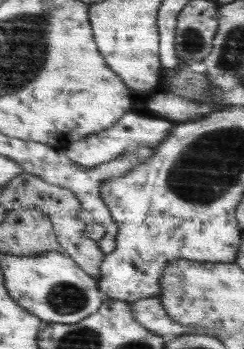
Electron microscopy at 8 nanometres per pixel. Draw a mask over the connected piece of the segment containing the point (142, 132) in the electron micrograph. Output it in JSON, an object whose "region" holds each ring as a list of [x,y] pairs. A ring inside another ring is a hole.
{"region":[[[130,109],[109,129],[88,135],[84,139],[72,142],[62,153],[72,159],[80,167],[98,167],[100,163],[108,163],[122,155],[122,151],[130,151],[134,147],[152,147],[155,148],[160,141],[167,137],[167,132],[175,123],[172,120],[160,118],[144,112],[143,110]]]}

